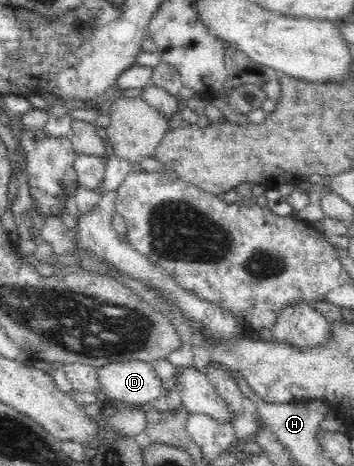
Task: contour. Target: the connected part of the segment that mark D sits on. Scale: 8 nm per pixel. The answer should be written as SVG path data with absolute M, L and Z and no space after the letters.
M142 360L106 363L96 368L103 397L129 406L151 405L164 395L163 380Z

